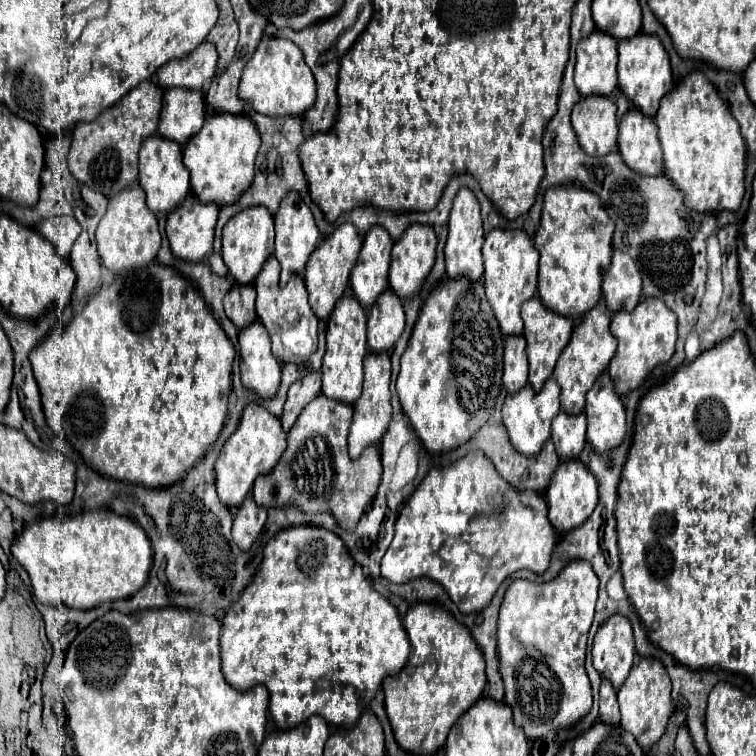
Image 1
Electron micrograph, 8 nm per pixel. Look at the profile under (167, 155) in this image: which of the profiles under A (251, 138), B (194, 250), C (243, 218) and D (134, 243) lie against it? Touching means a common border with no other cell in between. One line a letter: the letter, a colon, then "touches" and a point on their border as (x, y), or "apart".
A: touches (185, 168)
B: touches (178, 204)
C: apart
D: touches (145, 200)

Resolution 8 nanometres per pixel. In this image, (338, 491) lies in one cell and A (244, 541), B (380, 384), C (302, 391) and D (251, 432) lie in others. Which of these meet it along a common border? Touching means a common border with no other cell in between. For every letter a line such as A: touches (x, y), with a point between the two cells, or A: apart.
A: touches (256, 502)
B: touches (347, 435)
C: touches (302, 410)
D: touches (273, 467)

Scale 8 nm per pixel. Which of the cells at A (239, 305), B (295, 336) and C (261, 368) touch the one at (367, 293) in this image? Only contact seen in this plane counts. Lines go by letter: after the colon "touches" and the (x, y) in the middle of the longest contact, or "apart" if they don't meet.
A: apart
B: apart
C: apart

